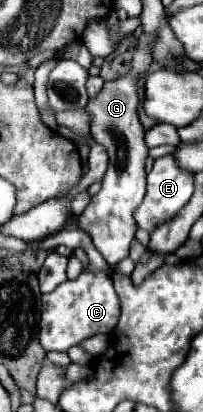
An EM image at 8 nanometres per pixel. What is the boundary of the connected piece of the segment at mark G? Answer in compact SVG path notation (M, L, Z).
M147 35L139 37L137 51L133 55L133 71L125 79L115 79L103 85L101 93L87 103L87 111L91 113L91 135L97 143L101 143L107 153L109 161L115 163L115 169L107 169L103 177L101 191L91 199L87 209L79 217L79 227L93 239L93 245L99 249L103 259L109 265L119 263L129 255L129 243L135 237L135 219L133 211L143 201L145 195L145 159L147 159L147 147L143 143L143 127L139 123L137 105L137 77L145 73L151 65L151 51L149 51L151 39Z

